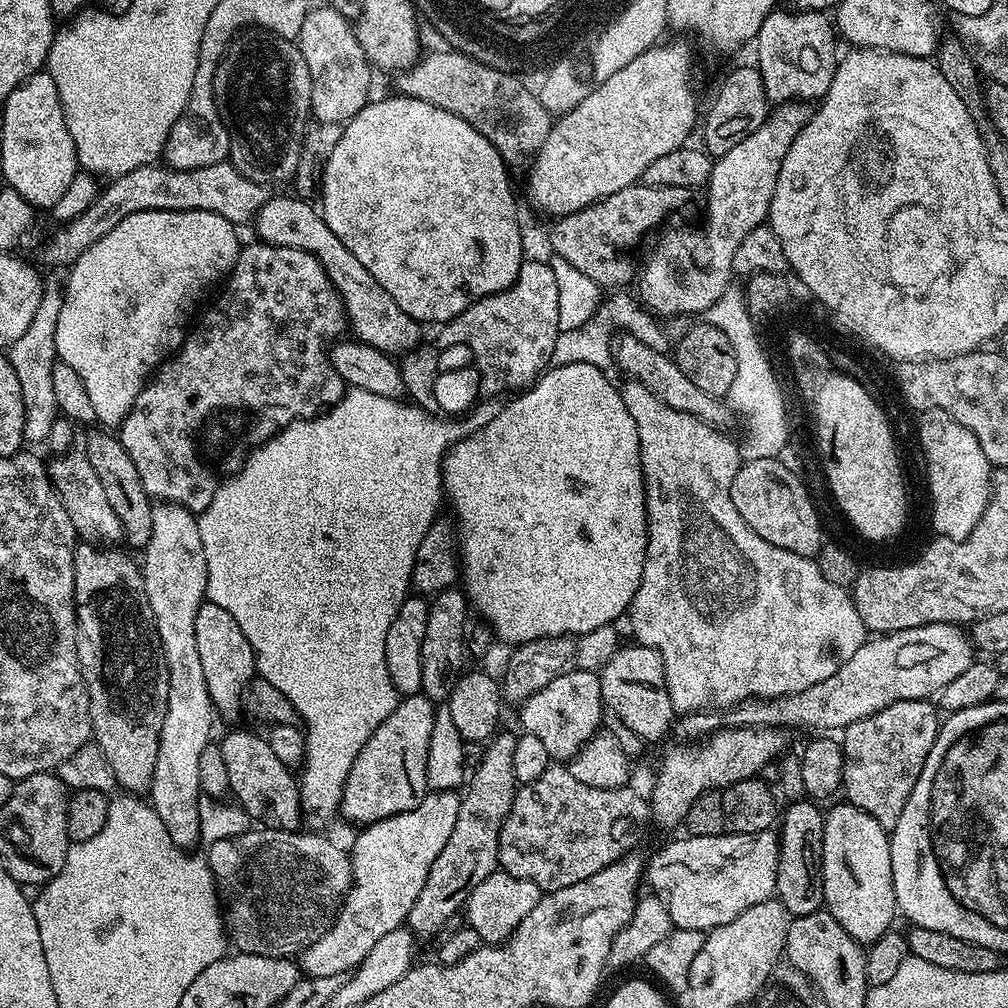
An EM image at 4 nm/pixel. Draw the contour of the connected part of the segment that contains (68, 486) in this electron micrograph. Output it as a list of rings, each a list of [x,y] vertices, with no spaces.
[[[73,450],[64,456],[55,457],[48,464],[48,477],[62,498],[62,506],[66,506],[66,514],[70,514],[70,522],[74,522],[77,537],[81,541],[97,546],[109,542],[124,540],[122,522],[118,522],[118,514],[114,514],[110,501],[102,487],[98,474],[94,474],[94,466],[90,466],[87,455],[83,451]]]

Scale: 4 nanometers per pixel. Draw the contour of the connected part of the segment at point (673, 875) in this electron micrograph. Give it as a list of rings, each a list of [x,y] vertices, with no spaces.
[[[725,831],[719,836],[690,836],[672,840],[647,865],[646,880],[652,883],[651,891],[666,897],[673,925],[686,930],[709,933],[712,929],[738,918],[742,910],[750,910],[763,900],[773,899],[776,891],[776,871],[780,857],[780,837],[775,831],[742,834]]]

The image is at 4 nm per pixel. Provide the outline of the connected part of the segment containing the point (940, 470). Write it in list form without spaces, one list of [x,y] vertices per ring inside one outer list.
[[[929,408],[920,420],[920,444],[924,447],[924,460],[928,463],[928,492],[932,495],[932,524],[936,527],[935,535],[945,540],[965,540],[978,526],[978,518],[988,505],[988,495],[992,493],[992,477],[994,469],[989,464],[986,454],[982,454],[982,446],[978,446],[978,438],[966,430],[950,414],[937,408]]]

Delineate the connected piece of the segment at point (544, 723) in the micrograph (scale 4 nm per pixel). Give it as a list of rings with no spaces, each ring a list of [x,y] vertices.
[[[579,670],[554,678],[550,686],[535,692],[518,708],[520,728],[537,737],[546,746],[552,762],[573,760],[582,746],[590,742],[593,734],[601,731],[605,711],[604,699],[600,697],[599,675]]]

